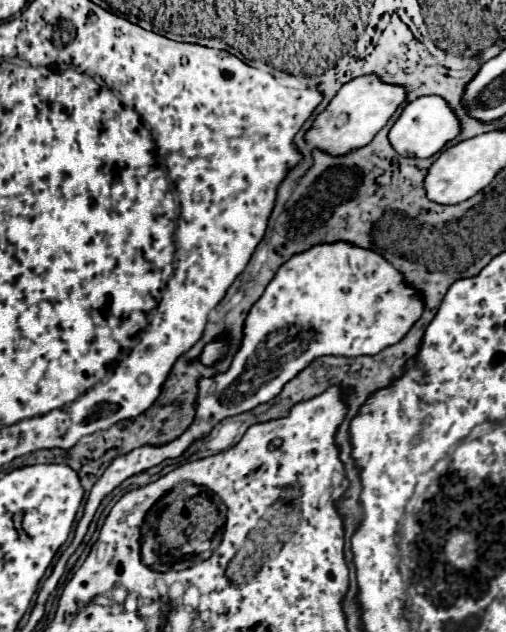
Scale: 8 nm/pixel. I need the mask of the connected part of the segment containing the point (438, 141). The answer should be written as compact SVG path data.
M420 96L412 102L408 102L402 108L400 118L392 124L388 132L388 140L392 148L406 158L430 158L432 154L440 152L446 142L454 140L460 132L460 122L454 116L454 112L448 108L444 98L440 96Z

